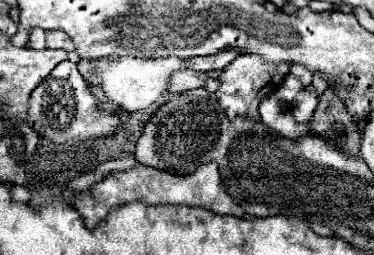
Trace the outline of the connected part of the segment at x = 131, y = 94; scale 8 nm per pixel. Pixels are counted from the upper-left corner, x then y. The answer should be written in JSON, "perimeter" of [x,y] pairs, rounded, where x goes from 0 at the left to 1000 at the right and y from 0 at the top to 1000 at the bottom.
{"perimeter":[[[267,224],[267,231],[235,231],[209,247],[209,278],[219,302],[251,333],[267,341],[283,373],[283,388],[316,420],[332,420],[337,435],[380,435],[412,412],[428,388],[428,365],[444,357],[449,310],[471,271],[487,271],[487,231],[476,224]]]}

